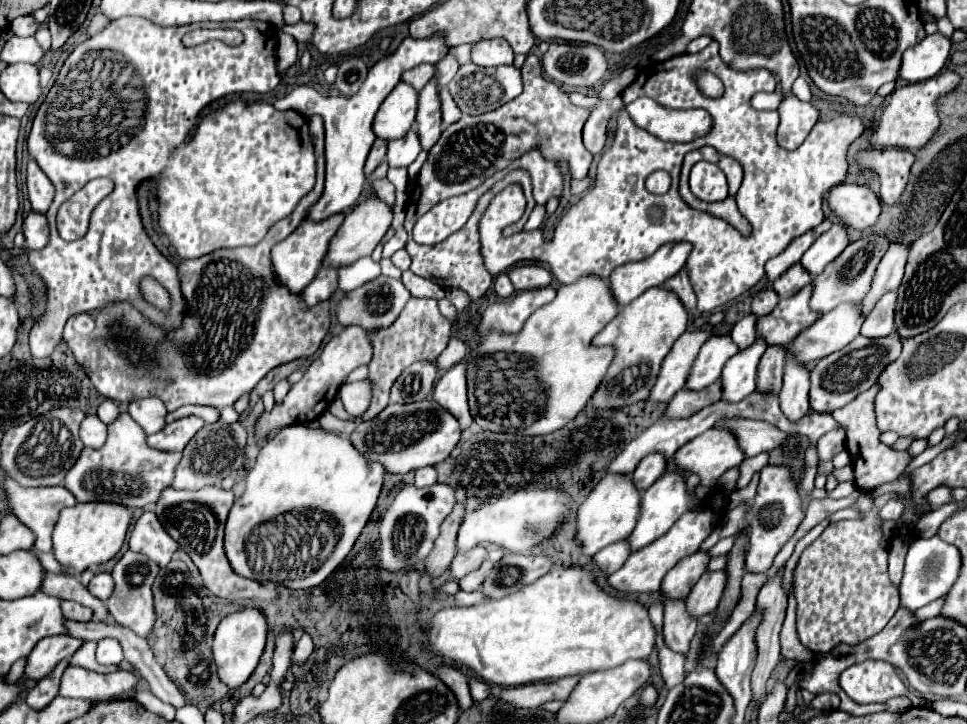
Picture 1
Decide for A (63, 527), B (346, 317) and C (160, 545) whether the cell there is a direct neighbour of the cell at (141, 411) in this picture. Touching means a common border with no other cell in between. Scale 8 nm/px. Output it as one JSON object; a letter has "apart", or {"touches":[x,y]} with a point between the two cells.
{"A":"apart","B":"apart","C":"apart"}

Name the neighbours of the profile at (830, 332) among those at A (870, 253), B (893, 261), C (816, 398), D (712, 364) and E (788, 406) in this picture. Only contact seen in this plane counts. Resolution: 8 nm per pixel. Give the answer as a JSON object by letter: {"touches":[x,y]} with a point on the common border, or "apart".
{"A":{"touches":[839,304]},"B":{"touches":[861,310]},"C":{"touches":[841,348]},"D":"apart","E":{"touches":[797,359]}}

